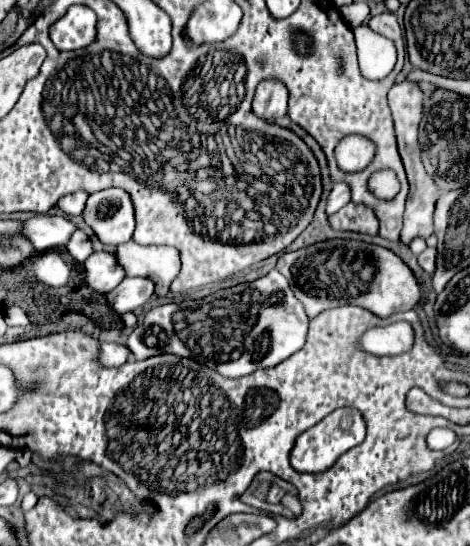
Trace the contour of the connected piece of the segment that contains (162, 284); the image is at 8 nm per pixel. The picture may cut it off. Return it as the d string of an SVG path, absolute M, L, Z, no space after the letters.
M137 242L119 244L115 250L127 276L145 276L155 282L155 294L165 296L181 270L179 250L173 246L141 246Z

